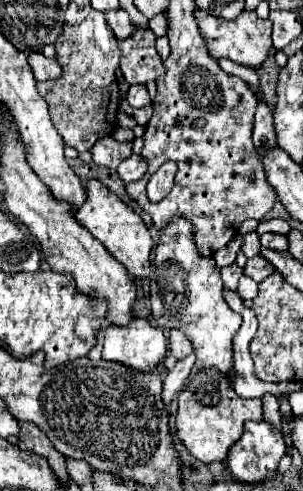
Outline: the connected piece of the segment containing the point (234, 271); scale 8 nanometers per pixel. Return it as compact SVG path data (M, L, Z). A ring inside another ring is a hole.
M234 262L234 264L230 264L230 266L224 266L220 272L222 272L224 286L230 288L230 290L236 290L236 286L238 286L238 278L242 276L242 268Z

